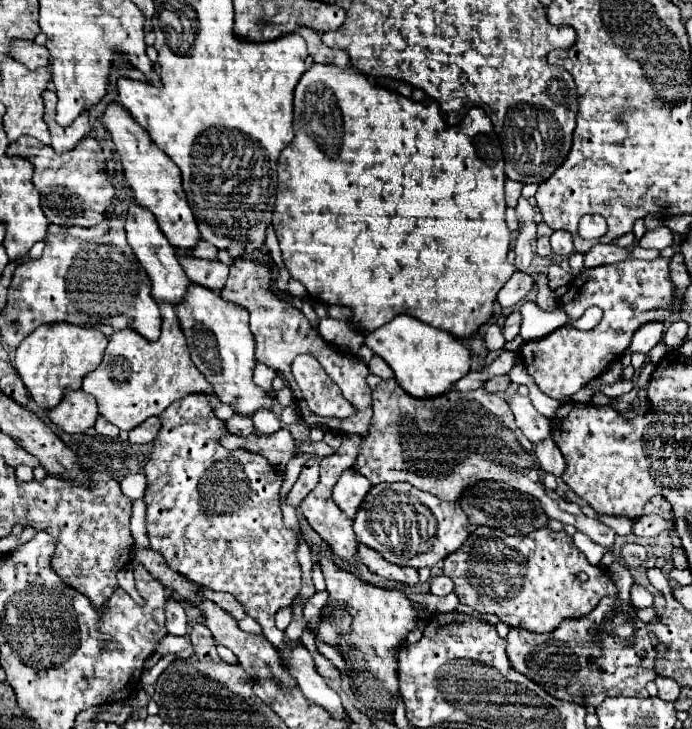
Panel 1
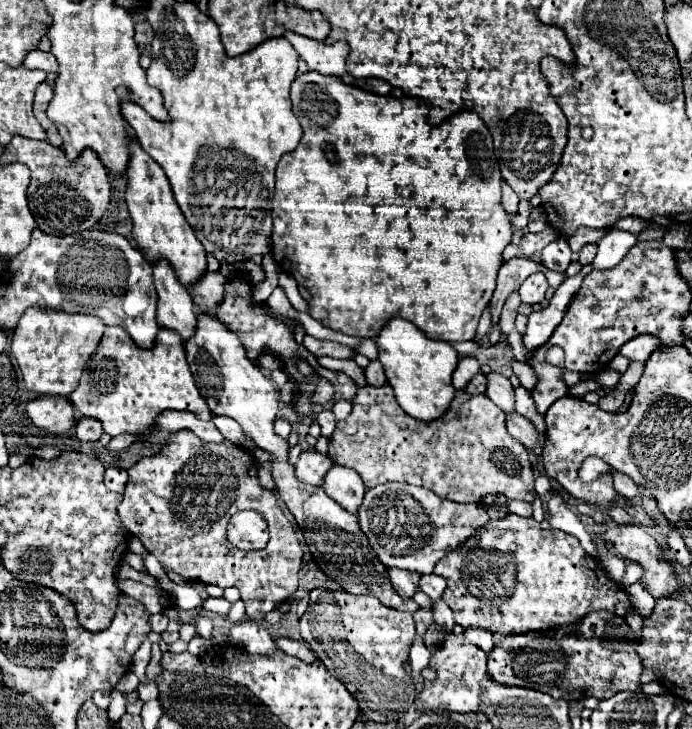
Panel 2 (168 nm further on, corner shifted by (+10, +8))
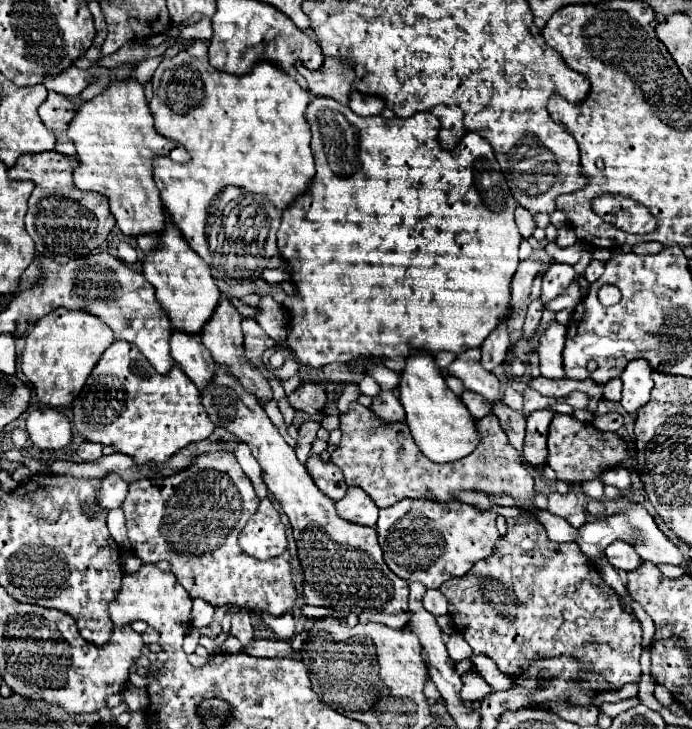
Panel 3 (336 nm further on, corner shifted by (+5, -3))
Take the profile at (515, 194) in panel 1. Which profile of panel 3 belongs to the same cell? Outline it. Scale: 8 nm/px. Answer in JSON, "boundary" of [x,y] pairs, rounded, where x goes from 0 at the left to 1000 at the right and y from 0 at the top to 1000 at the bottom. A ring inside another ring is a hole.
{"boundary":[[[747,284],[747,289],[744,289],[744,303],[747,303],[747,311],[750,311],[756,328],[770,325],[770,317],[773,317],[773,298],[770,298],[770,292],[759,289],[756,284]]]}

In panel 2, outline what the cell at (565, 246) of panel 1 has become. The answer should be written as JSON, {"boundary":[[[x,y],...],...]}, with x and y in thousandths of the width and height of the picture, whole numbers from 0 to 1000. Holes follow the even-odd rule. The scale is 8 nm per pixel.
{"boundary":[[[806,324],[792,337],[786,337],[786,343],[783,343],[783,362],[789,368],[795,368],[795,370],[818,373],[821,362],[827,359],[824,351],[827,351],[827,343],[821,337],[821,329],[815,324]]]}

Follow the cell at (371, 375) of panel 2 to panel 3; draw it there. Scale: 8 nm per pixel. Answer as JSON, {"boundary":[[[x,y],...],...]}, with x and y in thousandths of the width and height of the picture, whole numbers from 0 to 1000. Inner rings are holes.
{"boundary":[[[551,536],[548,542],[542,542],[533,561],[551,575],[551,580],[585,578],[585,564],[577,553],[577,545],[568,536]]]}

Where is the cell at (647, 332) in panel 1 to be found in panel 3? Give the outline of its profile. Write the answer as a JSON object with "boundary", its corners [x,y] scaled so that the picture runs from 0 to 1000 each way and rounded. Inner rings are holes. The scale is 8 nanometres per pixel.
{"boundary":[[[921,492],[903,503],[900,514],[900,547],[897,556],[906,567],[918,567],[926,556],[938,550],[938,536],[944,531],[941,523],[941,506],[932,492]]]}

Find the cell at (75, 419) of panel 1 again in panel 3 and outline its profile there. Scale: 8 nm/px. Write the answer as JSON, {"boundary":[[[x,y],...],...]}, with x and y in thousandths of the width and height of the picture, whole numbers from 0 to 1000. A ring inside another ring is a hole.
{"boundary":[[[74,558],[53,561],[39,572],[39,597],[56,616],[88,616],[103,608],[103,583]]]}

